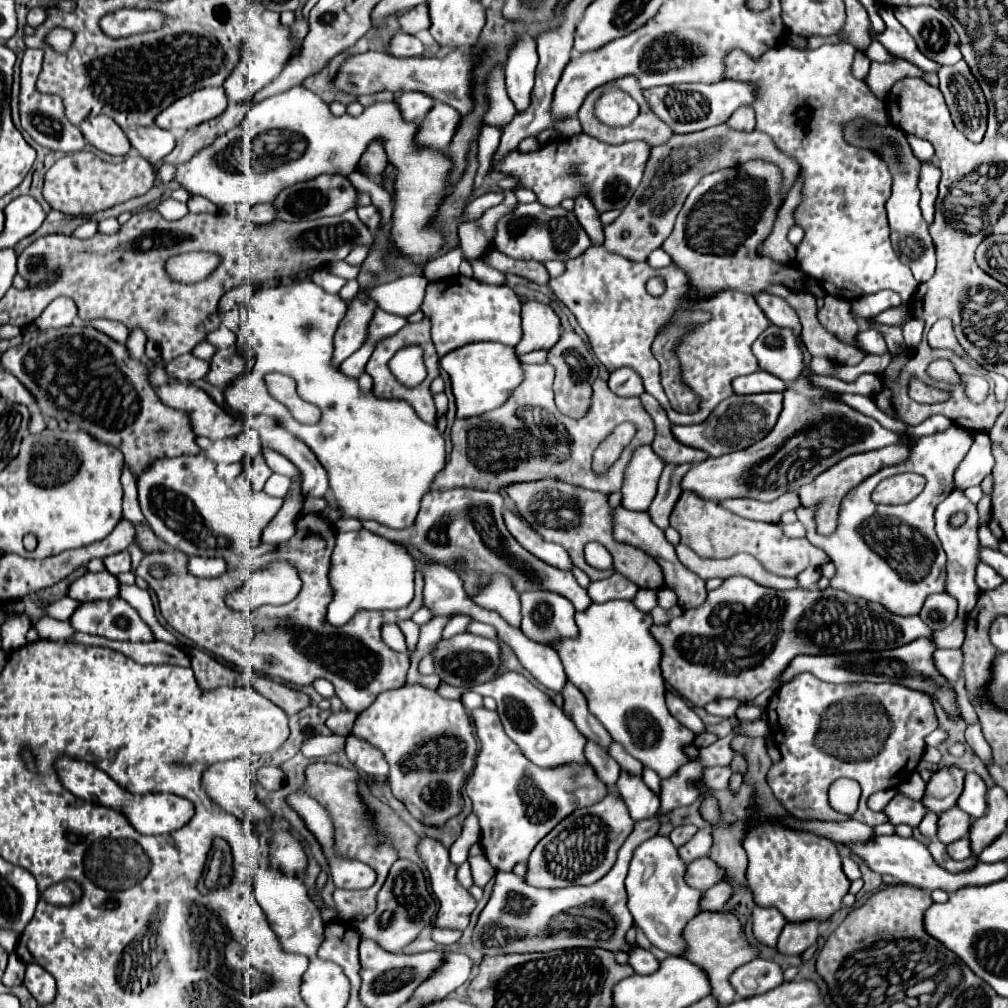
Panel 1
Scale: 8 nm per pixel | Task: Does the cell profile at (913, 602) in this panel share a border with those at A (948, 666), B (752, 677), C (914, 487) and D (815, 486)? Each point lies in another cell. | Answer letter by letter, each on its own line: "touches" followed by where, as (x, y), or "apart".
A: apart
B: touches (873, 601)
C: touches (898, 474)
D: touches (847, 495)

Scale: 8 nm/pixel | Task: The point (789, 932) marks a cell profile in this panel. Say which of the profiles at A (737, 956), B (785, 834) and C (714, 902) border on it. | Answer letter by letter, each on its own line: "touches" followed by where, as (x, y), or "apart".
A: apart
B: touches (805, 920)
C: apart

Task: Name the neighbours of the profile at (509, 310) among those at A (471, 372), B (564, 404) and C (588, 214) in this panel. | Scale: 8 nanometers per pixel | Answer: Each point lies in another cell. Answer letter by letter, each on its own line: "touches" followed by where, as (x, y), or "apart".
A: touches (477, 342)
B: apart
C: apart

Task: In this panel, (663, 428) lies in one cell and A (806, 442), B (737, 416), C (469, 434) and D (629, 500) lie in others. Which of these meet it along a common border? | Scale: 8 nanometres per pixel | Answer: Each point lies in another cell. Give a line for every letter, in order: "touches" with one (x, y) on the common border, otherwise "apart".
A: touches (700, 462)
B: touches (685, 444)
C: touches (650, 417)
D: touches (657, 455)

